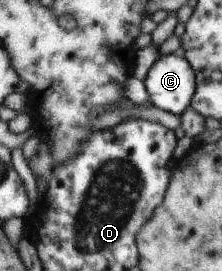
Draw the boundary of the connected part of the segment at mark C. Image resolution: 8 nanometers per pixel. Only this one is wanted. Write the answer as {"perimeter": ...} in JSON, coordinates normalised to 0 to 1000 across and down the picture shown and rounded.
{"perimeter":[[[820,199],[716,203],[644,299],[685,387],[815,432],[887,339],[874,244]]]}

